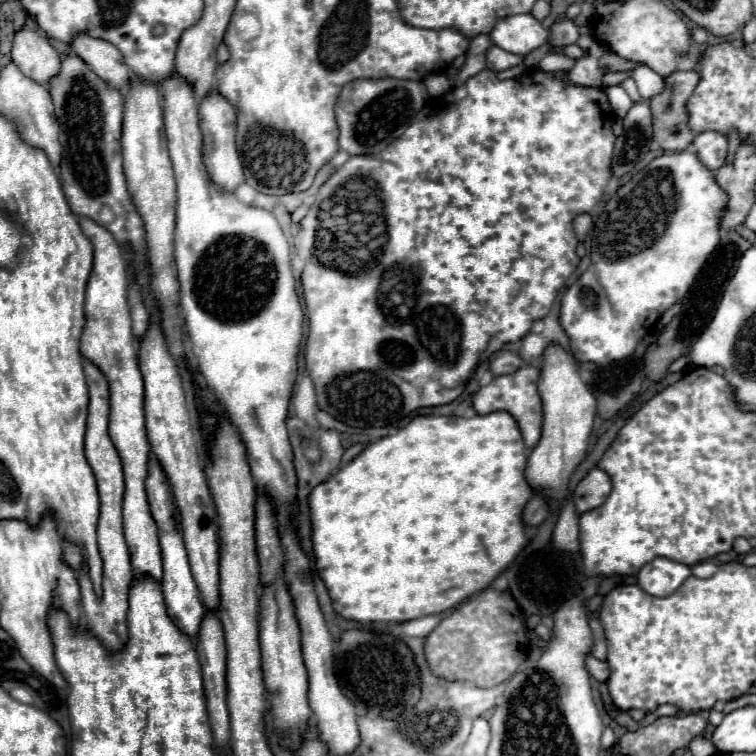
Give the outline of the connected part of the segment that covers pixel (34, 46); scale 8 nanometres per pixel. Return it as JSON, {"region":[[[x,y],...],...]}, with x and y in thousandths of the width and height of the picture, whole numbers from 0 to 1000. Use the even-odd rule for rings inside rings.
{"region":[[[37,32],[19,45],[16,82],[53,111],[63,111],[63,103],[79,93],[79,71],[56,42],[40,37]]]}

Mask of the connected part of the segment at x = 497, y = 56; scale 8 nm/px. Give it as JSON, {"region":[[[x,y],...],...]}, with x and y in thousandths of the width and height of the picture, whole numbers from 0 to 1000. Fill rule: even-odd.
{"region":[[[651,61],[643,71],[643,79],[646,79],[646,90],[653,93],[653,95],[661,95],[661,93],[672,93],[672,90],[680,90],[685,87],[693,77],[690,74],[683,74],[677,69],[669,69],[659,61]]]}

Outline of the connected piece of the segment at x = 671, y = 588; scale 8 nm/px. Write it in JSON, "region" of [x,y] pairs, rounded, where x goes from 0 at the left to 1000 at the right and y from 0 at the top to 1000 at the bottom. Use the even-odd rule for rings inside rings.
{"region":[[[865,738],[854,749],[849,749],[844,759],[844,775],[862,788],[886,788],[899,772],[913,762],[913,751],[884,738]]]}

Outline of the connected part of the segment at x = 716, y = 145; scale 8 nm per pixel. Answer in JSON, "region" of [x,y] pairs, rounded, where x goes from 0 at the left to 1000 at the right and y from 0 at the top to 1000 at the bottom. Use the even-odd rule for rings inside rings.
{"region":[[[929,175],[915,188],[921,206],[937,225],[950,225],[958,220],[958,209],[963,201],[963,183],[947,175]]]}

